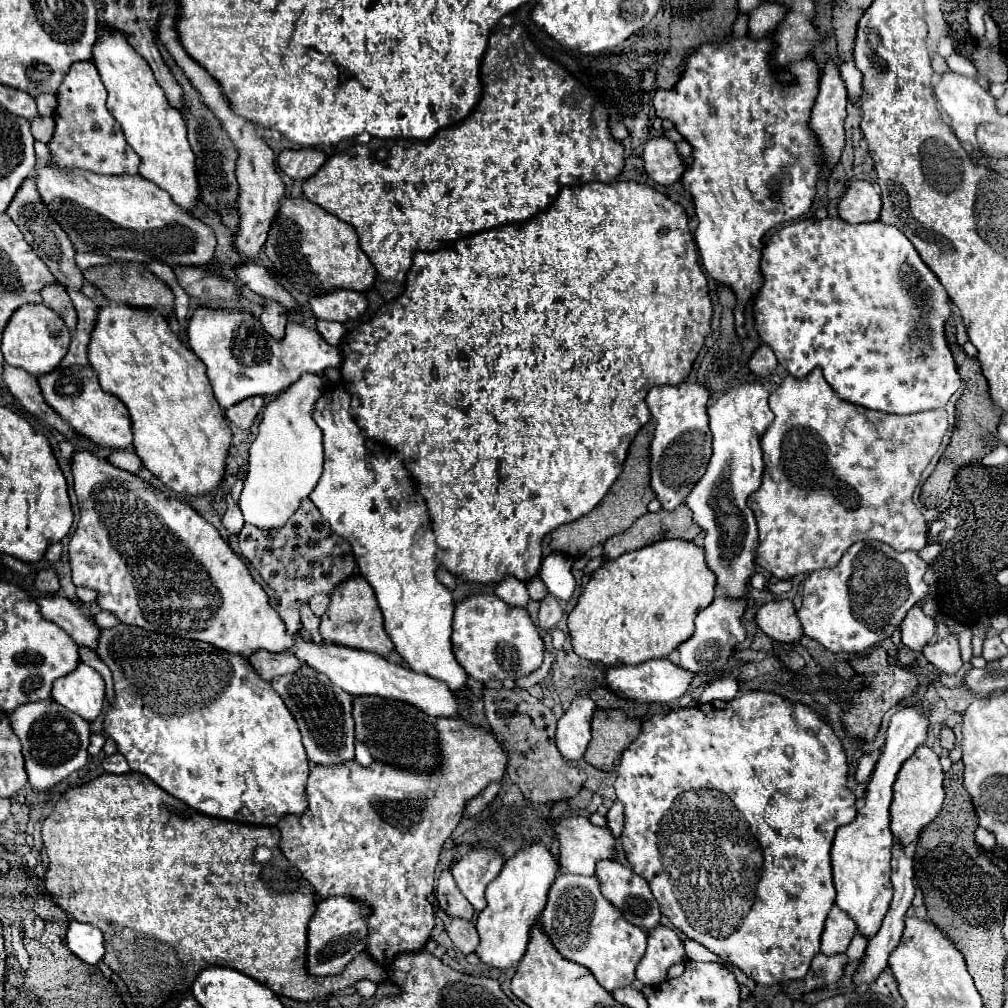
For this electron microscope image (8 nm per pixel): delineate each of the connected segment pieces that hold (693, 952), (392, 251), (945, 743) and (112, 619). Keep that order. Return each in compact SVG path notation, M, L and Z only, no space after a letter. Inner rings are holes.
M687 938L684 941L684 948L685 954L689 960L717 962L721 963L722 965L725 965L725 967L728 968L727 965L729 964L726 961L723 961L723 959L718 958L717 955L711 953L711 951L703 947L703 945L697 943L696 941L693 941L692 939Z
M523 25L505 27L501 31L491 33L487 51L481 61L481 85L483 85L483 93L481 93L477 111L471 113L469 117L465 117L463 121L455 123L453 129L439 129L427 141L413 141L413 143L411 143L411 139L379 139L379 137L369 137L365 141L359 139L359 141L347 145L345 149L337 151L335 155L331 155L327 159L327 163L315 175L305 179L305 183L303 183L303 195L311 203L317 203L325 211L333 213L341 221L355 227L361 249L367 253L367 257L371 259L371 263L377 269L375 287L385 301L391 301L397 295L401 295L401 291L405 287L405 273L412 267L415 251L445 249L465 235L475 235L479 231L493 229L495 225L527 221L527 219L531 219L531 215L547 209L547 205L551 205L551 201L555 201L555 195L559 193L561 187L585 185L585 183L593 183L593 181L611 183L623 169L623 147L621 147L621 143L615 143L615 139L609 133L607 113L599 109L601 105L587 93L587 89L573 75L569 75L561 65L557 65L555 61L551 61L539 53L539 49L529 41L529 35L525 33Z
M947 725L941 727L939 743L941 743L941 749L945 749L945 751L951 751L955 747L955 735L953 735L953 731Z
M101 611L101 613L97 613L95 615L95 621L99 621L99 625L103 625L103 629L111 629L111 627L117 627L121 621L113 615L113 613L109 613L109 611Z

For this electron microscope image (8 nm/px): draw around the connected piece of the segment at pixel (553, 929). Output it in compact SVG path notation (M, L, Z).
M557 875L541 913L541 927L549 933L563 957L585 965L607 991L631 985L635 967L647 945L647 933L625 921L625 917L601 895L595 877Z

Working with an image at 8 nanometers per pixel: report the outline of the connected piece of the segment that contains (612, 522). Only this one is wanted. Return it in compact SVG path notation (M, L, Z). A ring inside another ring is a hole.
M649 421L635 437L635 441L631 443L627 461L623 465L623 473L621 477L613 483L613 487L609 489L609 493L605 495L605 499L585 517L567 523L559 529L555 529L551 533L551 549L559 551L559 553L567 553L572 559L583 557L589 549L593 549L599 543L605 543L609 537L623 533L625 529L629 529L641 515L647 513L647 505L655 499L655 493L651 489L649 483L649 445L651 445L651 437L655 433L655 421Z

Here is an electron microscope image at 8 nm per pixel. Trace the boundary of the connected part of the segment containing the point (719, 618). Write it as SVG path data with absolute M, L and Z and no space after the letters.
M719 595L711 601L709 607L705 607L697 619L695 619L695 633L689 641L679 645L679 665L683 669L689 669L693 673L703 673L703 675L717 675L727 667L727 661L731 657L733 647L745 639L745 627L743 627L743 613L747 609L747 601L741 597L727 597Z

